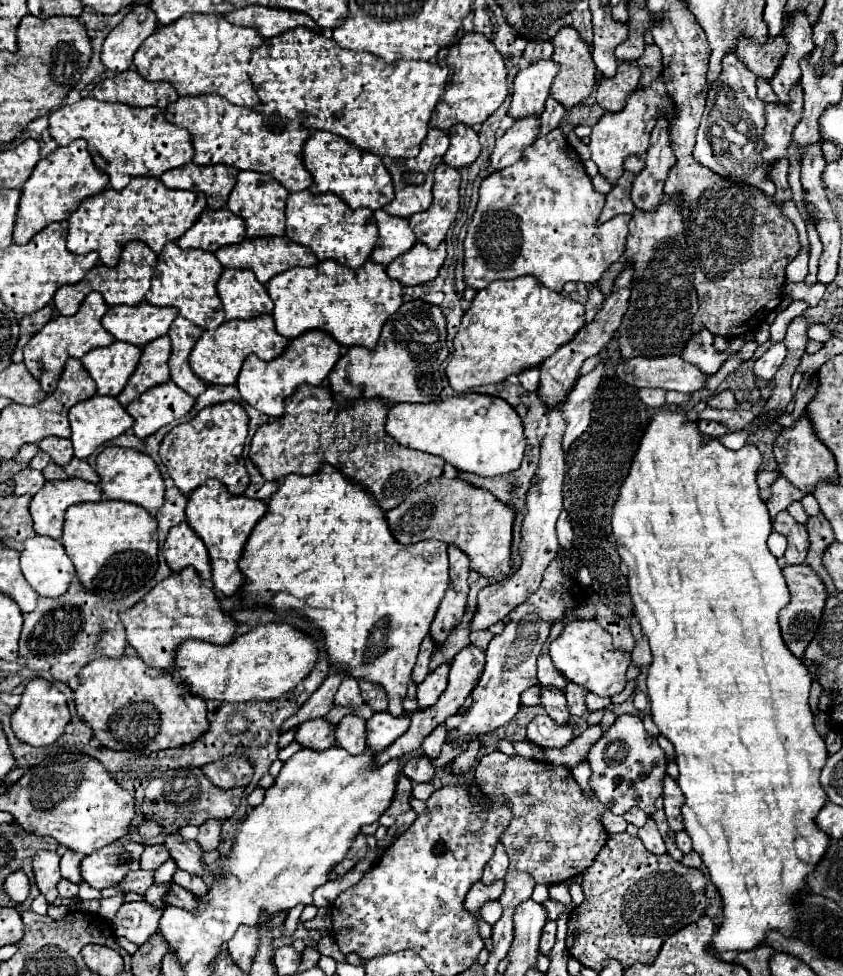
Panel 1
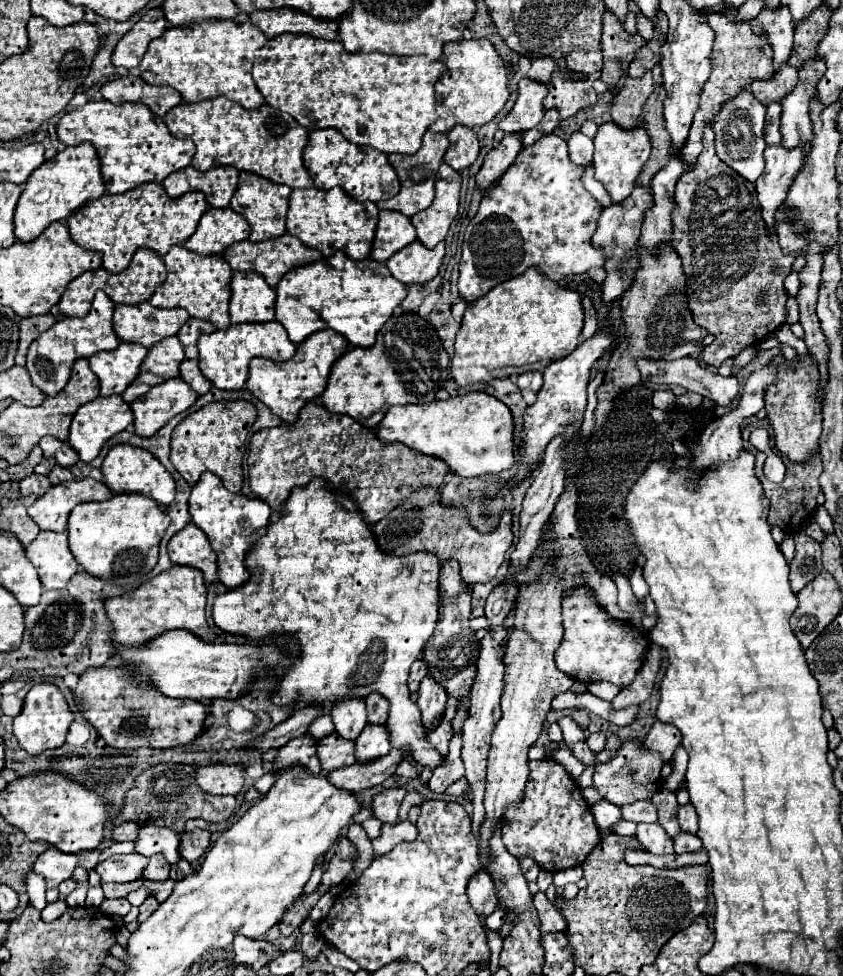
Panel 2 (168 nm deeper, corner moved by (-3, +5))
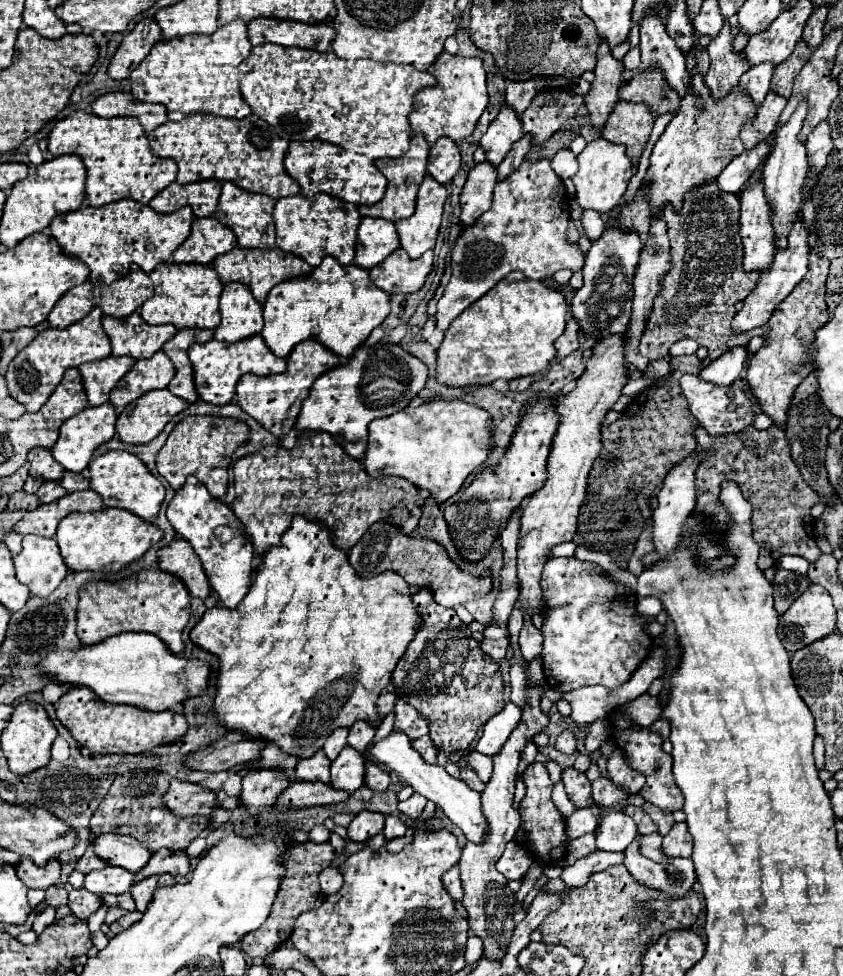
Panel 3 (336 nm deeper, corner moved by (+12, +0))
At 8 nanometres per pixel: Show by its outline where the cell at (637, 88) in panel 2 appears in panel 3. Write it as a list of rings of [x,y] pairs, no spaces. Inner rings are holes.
[[[618,102],[612,116],[606,122],[602,136],[614,144],[624,144],[626,154],[632,158],[632,164],[638,166],[648,138],[652,134],[654,118],[646,106],[632,102]]]

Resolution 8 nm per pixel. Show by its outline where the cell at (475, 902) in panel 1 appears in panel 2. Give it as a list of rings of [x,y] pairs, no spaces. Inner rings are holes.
[[[479,871],[471,877],[467,885],[467,897],[471,907],[479,917],[487,917],[497,909],[497,897],[493,891],[493,881],[487,871]]]

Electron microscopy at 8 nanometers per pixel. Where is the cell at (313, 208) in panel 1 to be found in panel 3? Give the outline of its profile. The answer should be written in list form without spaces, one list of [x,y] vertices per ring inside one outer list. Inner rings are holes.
[[[316,194],[314,198],[306,196],[288,196],[280,198],[274,206],[274,224],[276,224],[276,246],[288,254],[304,258],[310,266],[318,266],[324,256],[334,256],[340,264],[350,264],[356,248],[356,230],[360,226],[360,212],[354,204],[328,194]]]

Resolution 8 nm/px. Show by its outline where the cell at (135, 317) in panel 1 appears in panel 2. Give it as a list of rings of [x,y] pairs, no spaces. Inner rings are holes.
[[[149,301],[143,305],[115,305],[113,329],[121,341],[151,349],[163,337],[177,335],[187,319],[185,309],[155,309]]]

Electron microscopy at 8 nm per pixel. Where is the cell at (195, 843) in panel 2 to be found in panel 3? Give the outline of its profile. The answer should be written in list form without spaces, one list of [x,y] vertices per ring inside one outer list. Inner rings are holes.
[[[160,850],[156,852],[148,866],[144,866],[144,870],[136,872],[134,882],[140,882],[152,874],[172,874],[172,876],[186,876],[190,870],[190,858],[186,852],[168,852],[168,850]]]

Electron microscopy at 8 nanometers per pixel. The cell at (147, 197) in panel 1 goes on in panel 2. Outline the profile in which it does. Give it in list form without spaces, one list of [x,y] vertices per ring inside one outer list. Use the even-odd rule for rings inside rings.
[[[147,183],[121,195],[107,193],[97,201],[83,205],[67,219],[67,227],[71,231],[71,239],[79,247],[99,251],[103,255],[103,267],[107,271],[121,273],[139,247],[149,247],[163,257],[171,245],[187,241],[195,233],[197,223],[207,207],[209,205],[203,193],[191,191],[173,199],[167,197],[161,183]]]

